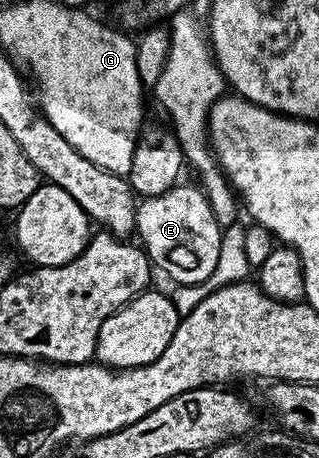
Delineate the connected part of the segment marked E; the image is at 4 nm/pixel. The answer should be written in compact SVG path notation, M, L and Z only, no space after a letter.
M178 183L158 197L146 197L137 206L136 236L150 262L177 285L206 281L219 263L222 229L216 222L204 192L196 184Z

